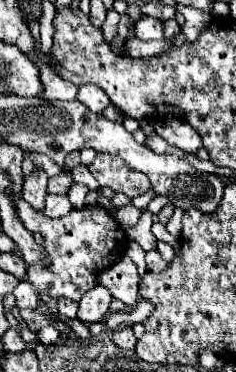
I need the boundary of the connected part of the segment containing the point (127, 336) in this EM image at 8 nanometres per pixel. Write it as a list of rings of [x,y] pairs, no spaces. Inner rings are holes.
[[[128,326],[128,328],[124,328],[124,330],[114,332],[112,342],[114,342],[118,348],[124,348],[124,350],[134,350],[134,346],[136,346],[136,336],[134,336],[132,328]]]

